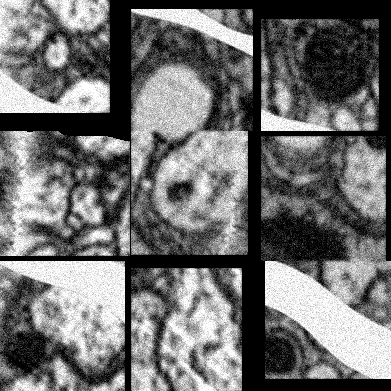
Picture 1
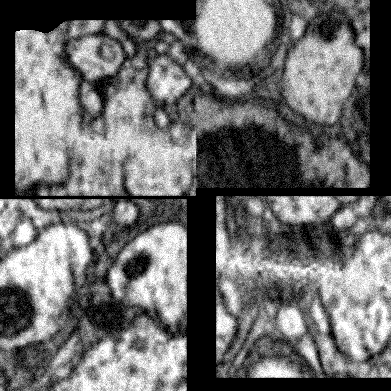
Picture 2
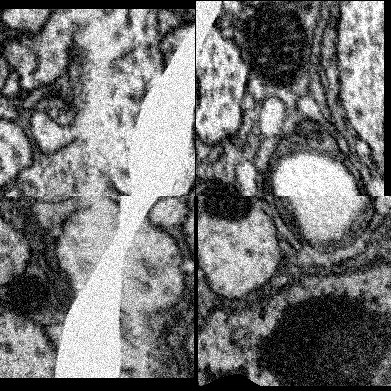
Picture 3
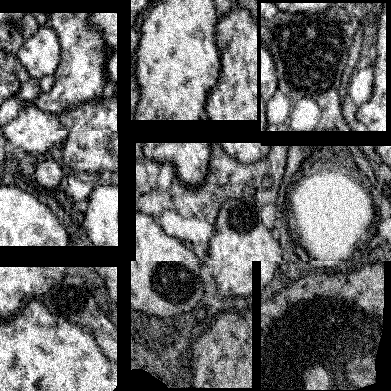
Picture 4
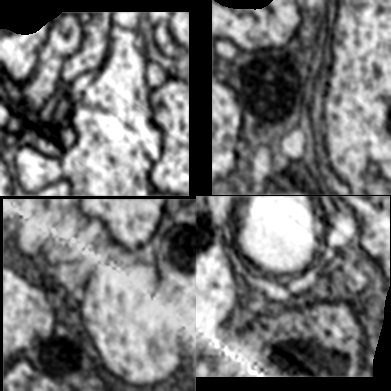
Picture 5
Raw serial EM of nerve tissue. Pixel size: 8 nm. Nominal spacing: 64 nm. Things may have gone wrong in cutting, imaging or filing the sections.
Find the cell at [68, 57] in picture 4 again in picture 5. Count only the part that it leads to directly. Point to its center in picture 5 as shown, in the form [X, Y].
[65, 36]

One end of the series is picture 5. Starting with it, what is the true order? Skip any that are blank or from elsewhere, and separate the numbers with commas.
5, 3, 1, 4, 2

